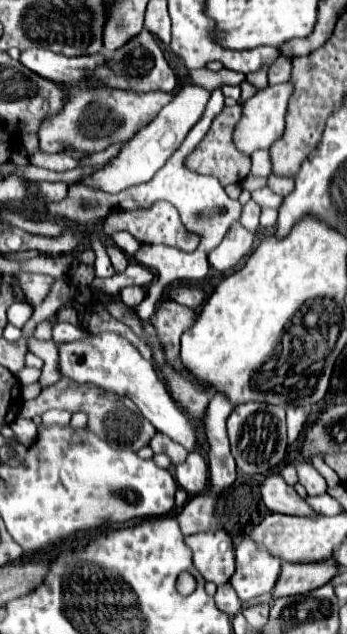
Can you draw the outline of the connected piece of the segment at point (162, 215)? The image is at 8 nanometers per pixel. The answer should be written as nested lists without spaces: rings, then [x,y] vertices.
[[[156,203],[156,207],[152,207],[152,211],[118,211],[111,213],[104,220],[103,232],[110,238],[110,235],[116,233],[116,231],[128,231],[144,245],[170,245],[170,247],[178,247],[182,251],[194,251],[198,247],[196,235],[186,231],[186,227],[180,223],[178,211],[170,203]]]

